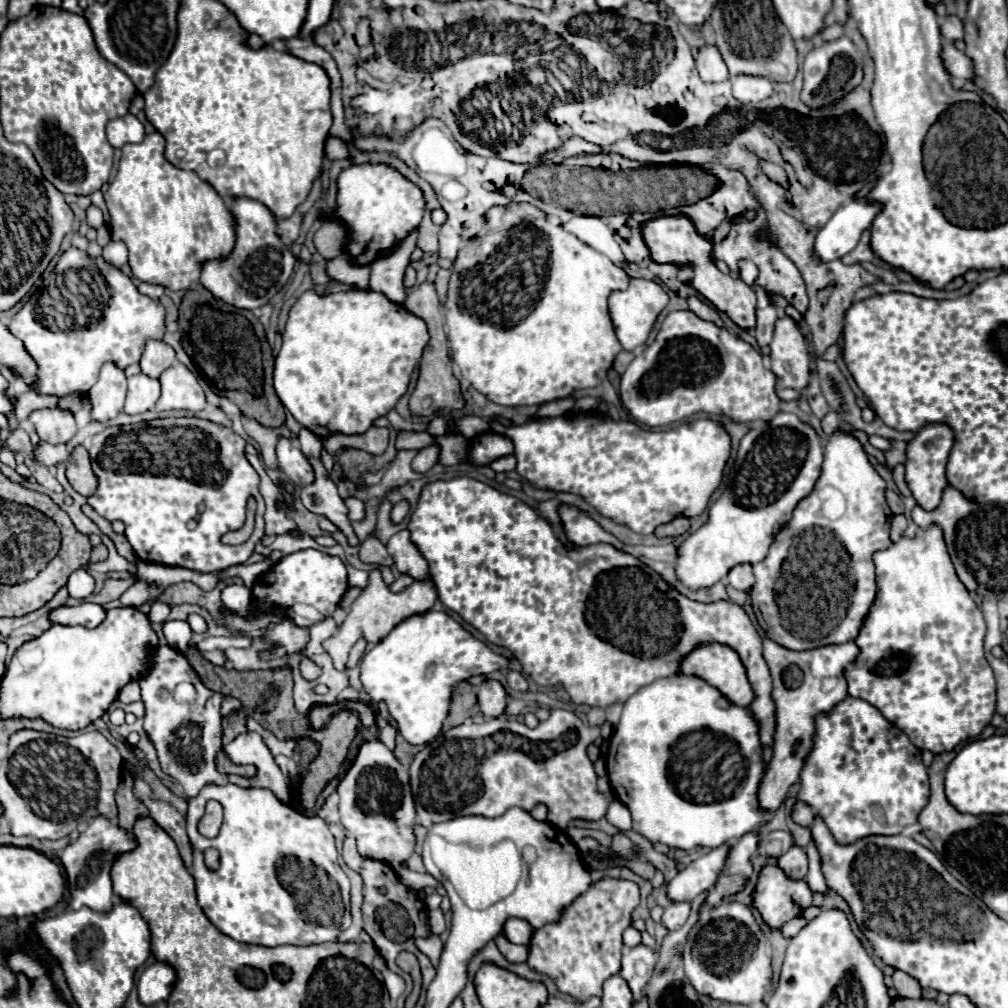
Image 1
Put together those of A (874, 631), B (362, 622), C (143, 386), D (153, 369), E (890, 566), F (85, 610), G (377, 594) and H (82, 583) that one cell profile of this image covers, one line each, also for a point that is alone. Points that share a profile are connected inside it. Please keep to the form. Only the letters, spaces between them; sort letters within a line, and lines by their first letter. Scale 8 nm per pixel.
A E
B G
C
D
F
H

